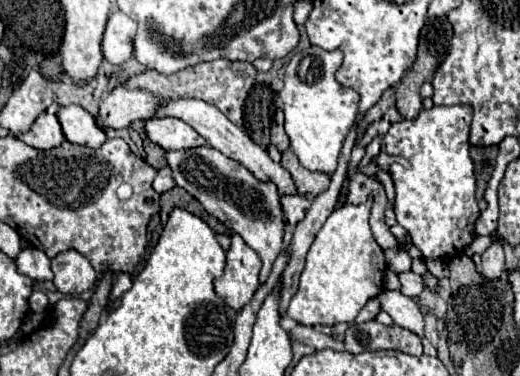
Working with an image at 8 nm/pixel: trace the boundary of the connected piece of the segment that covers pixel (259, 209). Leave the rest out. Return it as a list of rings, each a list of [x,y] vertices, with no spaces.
[[[199,146],[191,150],[167,152],[169,168],[173,170],[173,178],[177,186],[185,188],[193,198],[201,202],[201,206],[223,222],[227,228],[237,232],[245,244],[249,244],[259,258],[263,260],[263,268],[259,280],[265,282],[275,258],[283,248],[283,232],[285,232],[285,216],[279,204],[279,192],[275,184],[255,180],[255,176],[243,168],[237,160],[221,154],[211,146]]]

